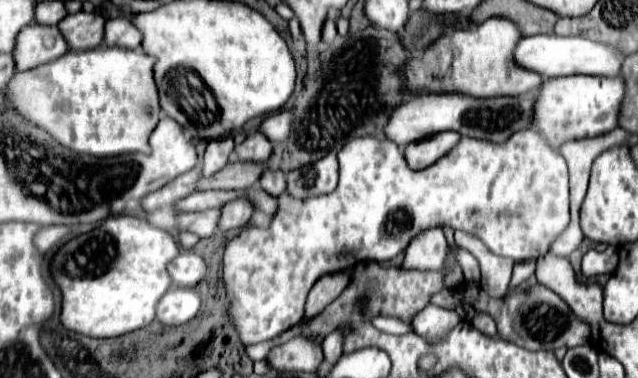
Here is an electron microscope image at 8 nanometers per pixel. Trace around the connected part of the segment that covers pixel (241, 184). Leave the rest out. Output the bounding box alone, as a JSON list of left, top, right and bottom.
[197,162,263,192]

